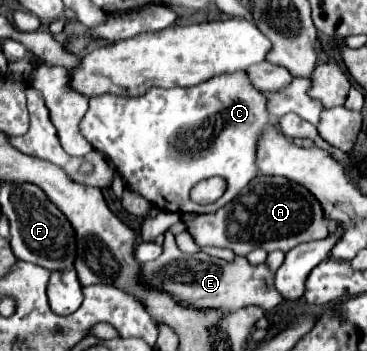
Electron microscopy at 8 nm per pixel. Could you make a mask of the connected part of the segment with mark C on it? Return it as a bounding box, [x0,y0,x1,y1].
[80,73,272,213]

